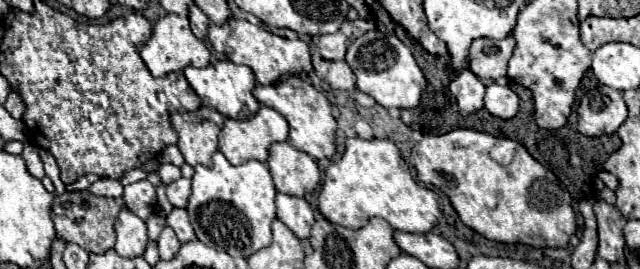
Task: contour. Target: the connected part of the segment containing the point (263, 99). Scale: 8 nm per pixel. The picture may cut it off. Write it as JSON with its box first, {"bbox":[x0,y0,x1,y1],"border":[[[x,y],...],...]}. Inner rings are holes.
{"bbox":[252,75,336,159],"border":[[[282,75],[276,83],[272,85],[256,85],[252,95],[262,103],[262,105],[268,105],[272,109],[276,109],[278,113],[282,113],[290,125],[290,137],[288,141],[312,155],[314,159],[324,159],[324,157],[332,157],[334,151],[336,151],[336,145],[334,145],[334,131],[336,131],[336,121],[334,121],[334,115],[332,115],[332,107],[330,107],[330,101],[320,93],[316,91],[306,79],[298,77],[298,75]]]}

